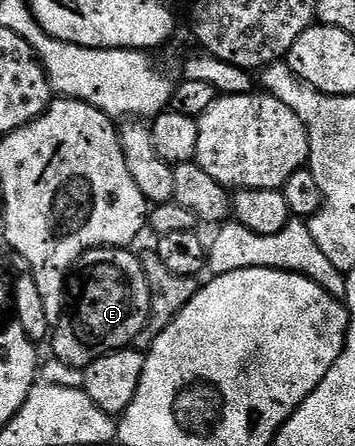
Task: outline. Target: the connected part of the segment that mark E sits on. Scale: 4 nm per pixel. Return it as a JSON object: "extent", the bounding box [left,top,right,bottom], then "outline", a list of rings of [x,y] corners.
{"extent":[50,248,152,368],"outline":[[[128,248],[88,251],[82,262],[85,270],[70,282],[70,309],[50,338],[51,353],[58,360],[83,368],[110,352],[127,350],[135,343],[152,314],[152,285],[144,273],[143,261],[132,252]]]}

